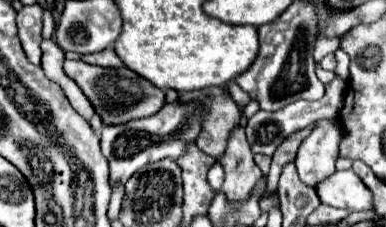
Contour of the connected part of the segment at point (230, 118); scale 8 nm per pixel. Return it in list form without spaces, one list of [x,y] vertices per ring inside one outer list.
[[[207,88],[185,92],[179,102],[199,100],[203,108],[201,134],[196,141],[197,147],[213,158],[220,157],[226,149],[231,132],[241,122],[241,112],[231,102],[231,96],[223,88]]]

